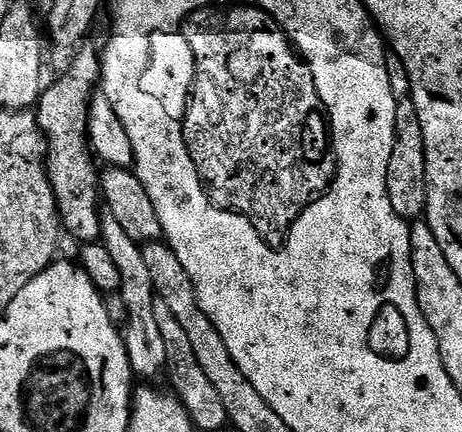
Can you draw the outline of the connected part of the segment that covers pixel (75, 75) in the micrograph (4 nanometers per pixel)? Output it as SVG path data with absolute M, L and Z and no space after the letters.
M91 41L84 42L74 55L75 60L64 69L63 76L40 95L34 112L39 130L47 139L47 175L51 179L55 199L59 202L62 230L86 245L100 238L103 220L99 190L101 171L87 141L87 110L93 92L101 83L103 61L100 48L94 47Z

